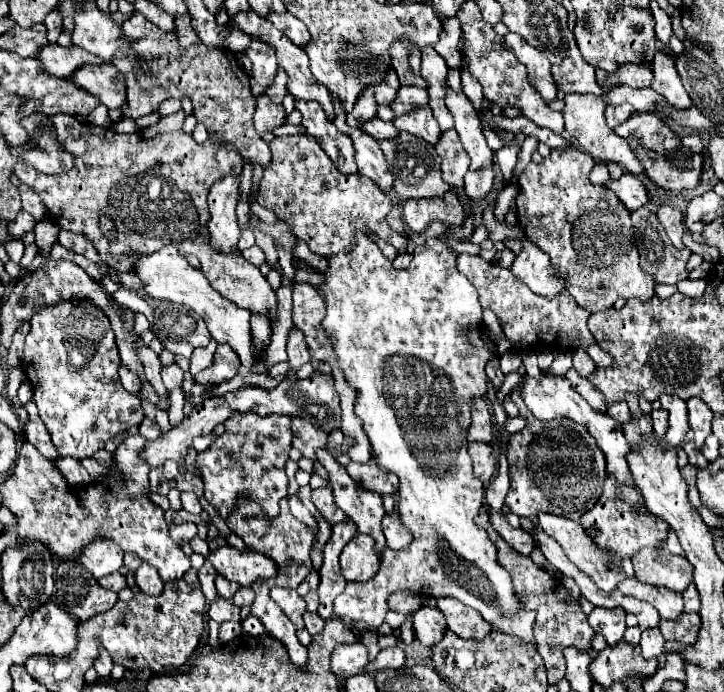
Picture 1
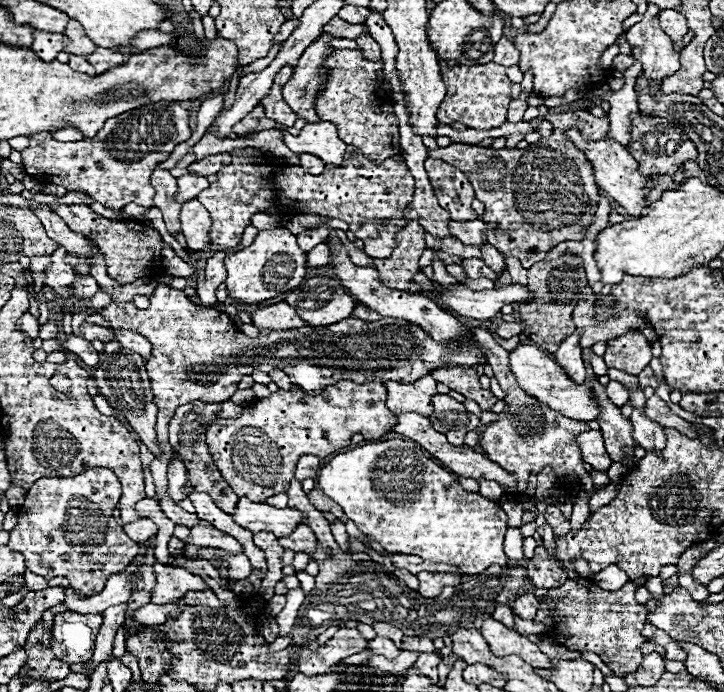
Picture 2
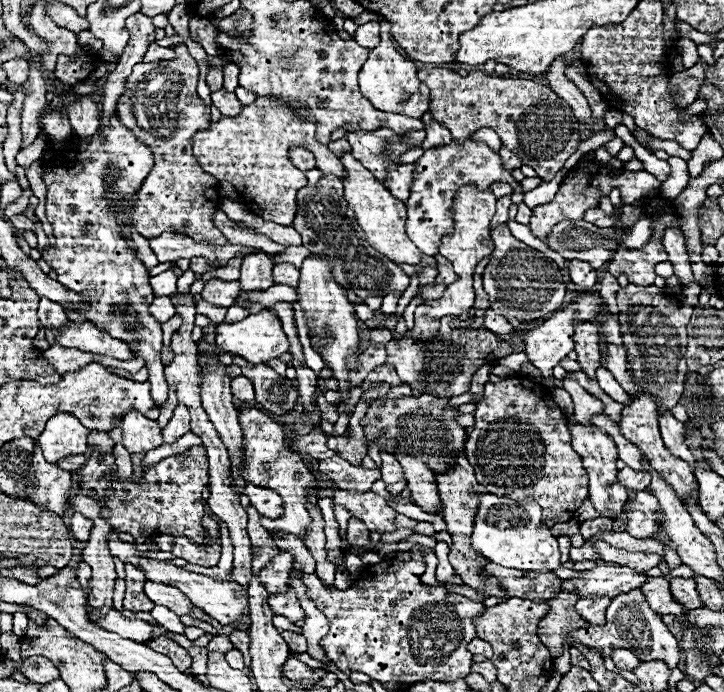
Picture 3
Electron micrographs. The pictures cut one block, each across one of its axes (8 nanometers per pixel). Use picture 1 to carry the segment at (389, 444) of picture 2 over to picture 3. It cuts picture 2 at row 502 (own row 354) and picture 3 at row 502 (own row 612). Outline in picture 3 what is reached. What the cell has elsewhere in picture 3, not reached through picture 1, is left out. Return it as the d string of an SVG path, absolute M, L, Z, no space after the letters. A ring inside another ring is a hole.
M336 490L332 500L336 504L342 504L346 510L352 512L352 516L360 518L370 530L378 530L380 534L396 530L394 516L396 512L386 504L386 500L374 492L366 494L348 494L346 490ZM484 494L476 510L472 546L486 556L490 562L496 562L506 568L526 570L526 572L554 572L560 568L560 550L556 536L542 522L542 508L536 502L516 502L510 498L498 498L494 494Z

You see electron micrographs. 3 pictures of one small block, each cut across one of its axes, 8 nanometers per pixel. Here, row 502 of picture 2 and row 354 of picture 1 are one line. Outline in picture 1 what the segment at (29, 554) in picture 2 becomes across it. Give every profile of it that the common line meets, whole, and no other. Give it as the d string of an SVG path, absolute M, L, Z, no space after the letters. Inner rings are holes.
M68 300L38 310L30 324L32 328L26 336L22 368L34 388L34 402L38 406L40 418L44 420L60 456L72 456L76 460L88 458L96 450L104 448L108 438L130 430L144 420L142 400L126 392L120 384L120 356L114 342L114 330L110 328L110 320L106 320L106 312L102 312L102 308L94 308L90 300Z

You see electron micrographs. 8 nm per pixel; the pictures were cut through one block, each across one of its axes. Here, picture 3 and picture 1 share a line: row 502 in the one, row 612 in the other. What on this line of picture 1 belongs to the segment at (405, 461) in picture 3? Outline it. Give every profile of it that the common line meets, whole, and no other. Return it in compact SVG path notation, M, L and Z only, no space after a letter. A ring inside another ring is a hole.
M430 606L418 608L414 612L412 624L414 624L416 638L428 648L438 644L438 640L442 640L444 632L446 632L446 618L442 616L442 612L438 608L430 608Z

